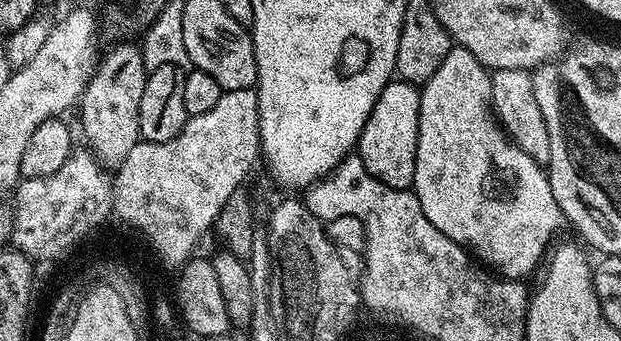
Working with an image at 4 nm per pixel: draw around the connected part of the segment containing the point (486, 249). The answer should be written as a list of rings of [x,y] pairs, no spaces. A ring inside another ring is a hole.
[[[452,45],[449,56],[441,60],[441,68],[437,68],[437,72],[433,72],[433,76],[429,76],[429,80],[422,83],[419,92],[417,154],[421,154],[421,162],[415,165],[413,188],[425,188],[427,192],[415,194],[421,208],[424,210],[427,204],[422,200],[423,196],[431,198],[429,192],[437,190],[437,184],[433,186],[427,182],[447,182],[453,198],[453,222],[449,218],[437,220],[433,228],[441,228],[441,232],[445,232],[449,240],[474,255],[484,267],[508,280],[526,279],[526,274],[540,269],[552,245],[551,237],[554,236],[559,222],[561,226],[564,216],[559,210],[557,200],[553,200],[553,188],[547,179],[546,169],[540,162],[533,160],[533,156],[517,148],[515,141],[508,136],[503,125],[495,117],[495,109],[491,103],[491,74],[487,67],[481,64],[481,60],[473,56],[473,52]],[[443,106],[471,106],[471,126],[463,126],[465,120],[461,120],[459,126],[459,116],[455,116],[453,120],[449,108]]]

